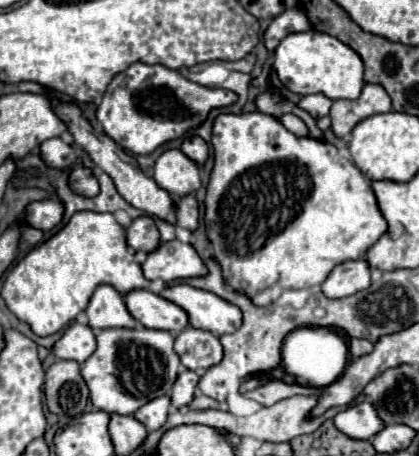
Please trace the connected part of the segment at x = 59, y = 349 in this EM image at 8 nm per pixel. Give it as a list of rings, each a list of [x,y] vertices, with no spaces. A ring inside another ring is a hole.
[[[73,322],[51,348],[51,352],[57,358],[75,360],[79,364],[85,362],[93,354],[93,350],[95,350],[93,330],[87,324],[79,324],[79,322]]]

